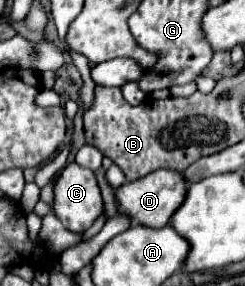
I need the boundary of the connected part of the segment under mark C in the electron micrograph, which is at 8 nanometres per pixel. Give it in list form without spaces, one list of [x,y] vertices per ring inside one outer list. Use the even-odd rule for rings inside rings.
[[[68,162],[54,184],[52,210],[74,232],[88,230],[102,214],[102,196],[96,174],[76,162]]]

